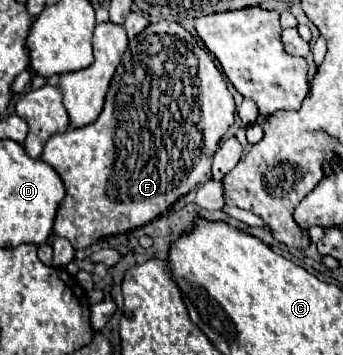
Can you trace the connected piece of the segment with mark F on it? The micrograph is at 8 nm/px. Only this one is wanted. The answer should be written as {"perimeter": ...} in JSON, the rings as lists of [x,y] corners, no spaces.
{"perimeter":[[[159,21],[159,23],[147,25],[147,29],[143,29],[143,33],[139,33],[139,37],[135,37],[129,43],[129,47],[127,47],[113,79],[111,79],[107,99],[105,99],[105,107],[103,107],[101,115],[97,117],[97,121],[93,121],[85,127],[69,127],[67,131],[57,133],[55,137],[51,137],[51,141],[47,141],[45,149],[43,149],[41,159],[47,161],[59,173],[59,177],[65,183],[65,191],[67,191],[65,201],[61,203],[59,213],[55,217],[55,235],[69,239],[73,249],[85,249],[85,247],[97,243],[99,239],[119,235],[119,233],[127,233],[131,229],[137,229],[137,227],[147,225],[153,219],[161,217],[163,213],[169,211],[169,207],[175,201],[179,201],[183,195],[187,195],[191,189],[195,189],[199,183],[203,183],[211,175],[213,153],[219,147],[219,141],[223,139],[223,135],[233,125],[233,121],[235,121],[235,101],[233,101],[233,95],[227,89],[227,81],[217,71],[217,67],[215,67],[213,59],[207,55],[207,51],[193,39],[193,35],[175,21]]]}

